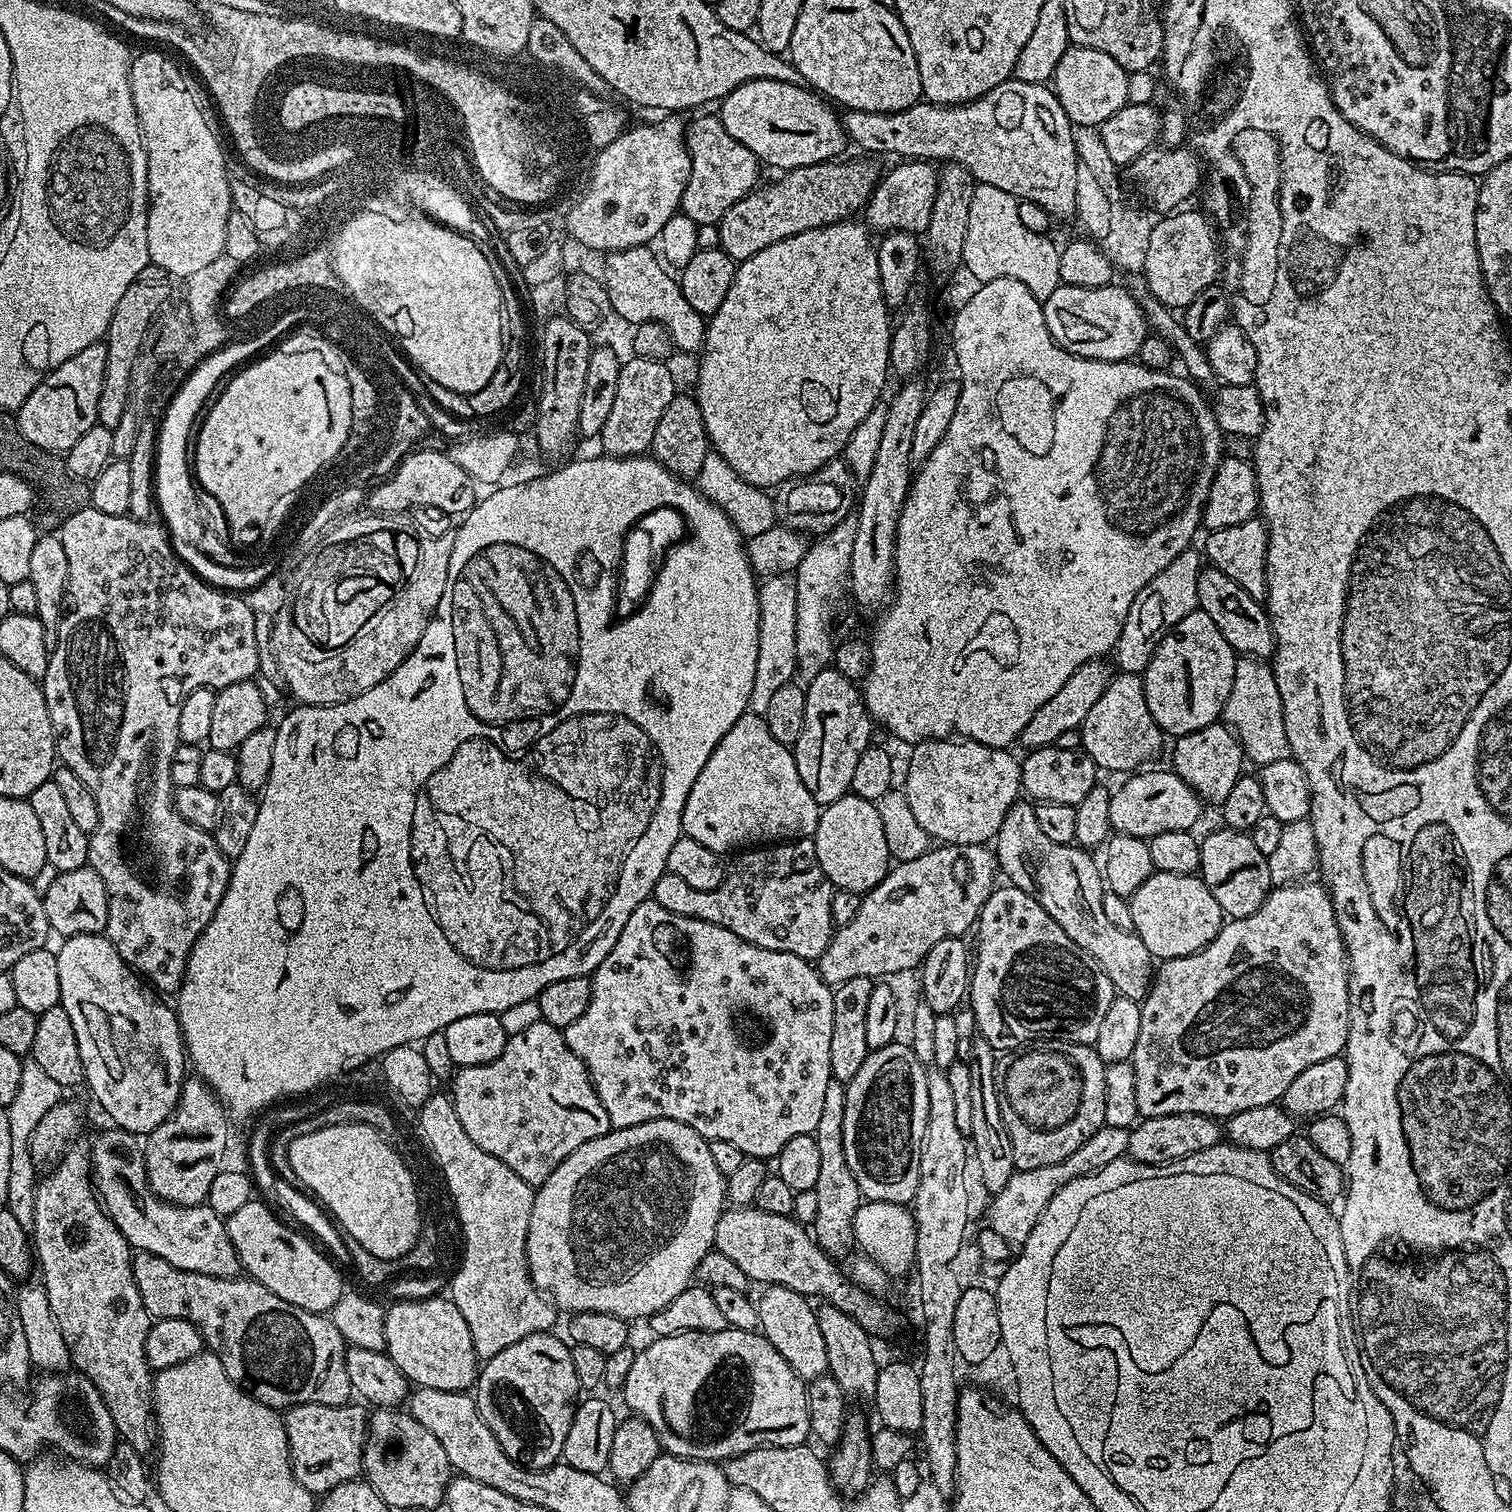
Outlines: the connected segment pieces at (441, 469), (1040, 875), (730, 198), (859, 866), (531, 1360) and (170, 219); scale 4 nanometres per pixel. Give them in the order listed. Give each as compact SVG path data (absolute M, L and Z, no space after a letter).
M412 450L390 472L389 480L384 480L380 488L370 492L370 498L380 504L379 511L384 514L411 513L413 508L434 506L434 510L442 510L449 514L466 514L477 503L477 485L466 470L451 460L449 453L418 452Z
M1010 814L1002 820L994 841L994 855L999 871L1008 875L1007 883L1022 890L1066 930L1084 955L1099 971L1110 978L1119 995L1143 1002L1148 997L1154 979L1154 958L1146 950L1146 942L1135 931L1127 932L1106 918L1102 898L1106 885L1099 863L1092 861L1093 853L1075 843L1050 842L1038 827L1034 814Z
M719 115L700 116L686 128L688 153L692 159L690 178L680 199L680 212L697 224L719 224L720 219L742 198L749 196L757 187L762 165L756 155L738 138L727 132Z
M849 794L827 805L821 811L814 839L818 862L833 889L866 894L871 888L882 883L890 871L882 818L878 818L878 810L871 800Z
M535 1332L514 1342L514 1346L506 1346L506 1350L483 1361L474 1385L478 1414L494 1438L498 1438L504 1453L523 1468L548 1468L563 1457L566 1434L570 1434L570 1422L578 1403L580 1383L574 1374L571 1347L552 1335L556 1334Z
M140 52L137 56L135 53L130 60L128 77L148 155L148 259L155 267L166 270L169 277L185 278L224 254L226 218L234 211L234 190L228 181L228 164L224 161L215 130L208 125L179 66L170 57L160 52Z

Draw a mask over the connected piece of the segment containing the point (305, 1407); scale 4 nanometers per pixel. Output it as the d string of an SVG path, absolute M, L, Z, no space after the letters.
M363 1403L338 1406L299 1404L283 1413L292 1472L313 1494L323 1494L334 1486L357 1479L364 1471L364 1439L368 1437L370 1412Z

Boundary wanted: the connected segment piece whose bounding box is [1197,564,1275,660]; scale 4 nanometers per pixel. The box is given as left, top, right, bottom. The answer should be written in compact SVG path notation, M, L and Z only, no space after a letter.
M1209 564L1201 567L1197 582L1197 607L1210 615L1232 649L1239 655L1254 655L1257 659L1263 660L1269 659L1275 653L1272 624L1261 601L1247 594L1246 590L1242 590L1236 582L1226 577L1226 574Z

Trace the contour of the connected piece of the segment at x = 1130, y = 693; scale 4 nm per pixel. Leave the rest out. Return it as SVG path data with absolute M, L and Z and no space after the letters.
M1135 672L1113 675L1078 731L1082 751L1096 763L1097 769L1123 774L1143 769L1147 765L1144 763L1154 759L1166 741L1165 733L1154 722L1154 714L1150 714L1150 706L1146 706L1143 679Z

